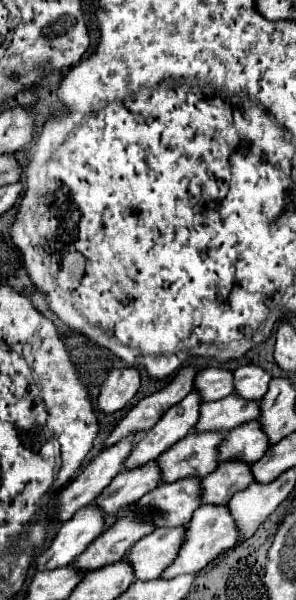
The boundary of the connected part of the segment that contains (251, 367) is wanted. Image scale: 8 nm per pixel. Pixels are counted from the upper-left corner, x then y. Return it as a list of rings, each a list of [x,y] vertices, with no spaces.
[[[246,364],[234,370],[234,386],[236,394],[246,400],[260,400],[264,392],[268,392],[268,384],[272,374],[256,364]]]

